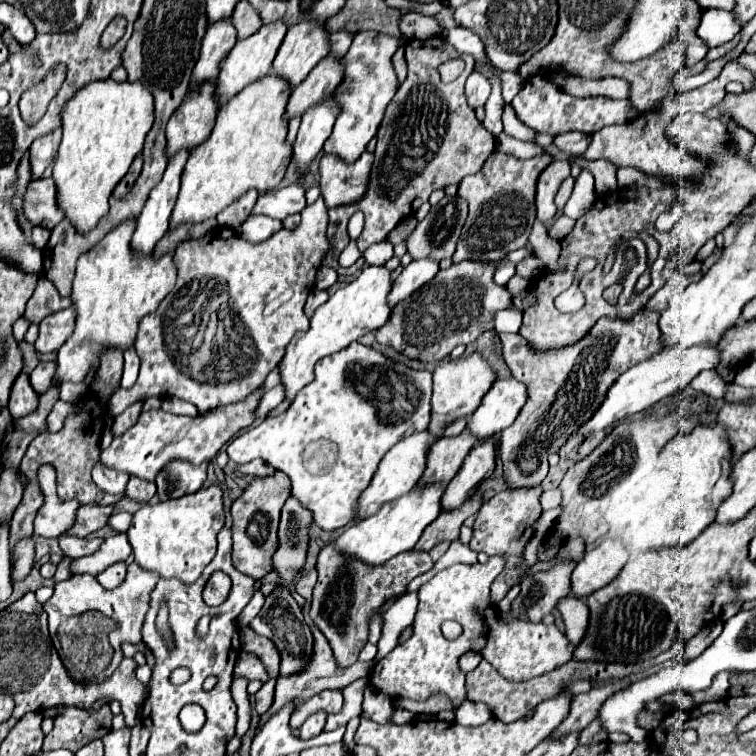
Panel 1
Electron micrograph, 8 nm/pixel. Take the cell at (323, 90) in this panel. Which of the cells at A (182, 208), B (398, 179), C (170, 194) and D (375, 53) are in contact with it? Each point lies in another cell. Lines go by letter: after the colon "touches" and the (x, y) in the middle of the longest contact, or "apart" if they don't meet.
A: touches (286, 107)
B: apart
C: apart
D: touches (343, 75)

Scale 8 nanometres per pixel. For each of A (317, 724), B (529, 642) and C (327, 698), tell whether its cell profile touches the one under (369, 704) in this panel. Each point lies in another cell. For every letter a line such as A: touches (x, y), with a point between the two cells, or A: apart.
A: apart
B: touches (383, 693)
C: apart

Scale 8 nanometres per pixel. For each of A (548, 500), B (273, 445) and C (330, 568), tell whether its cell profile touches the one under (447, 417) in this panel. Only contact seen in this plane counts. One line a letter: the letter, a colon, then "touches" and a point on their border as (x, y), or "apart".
A: apart
B: touches (430, 399)
C: apart

